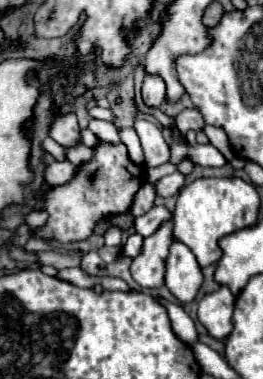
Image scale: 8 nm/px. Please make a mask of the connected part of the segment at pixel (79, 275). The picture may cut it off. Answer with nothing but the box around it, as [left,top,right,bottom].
[58,268,100,288]

